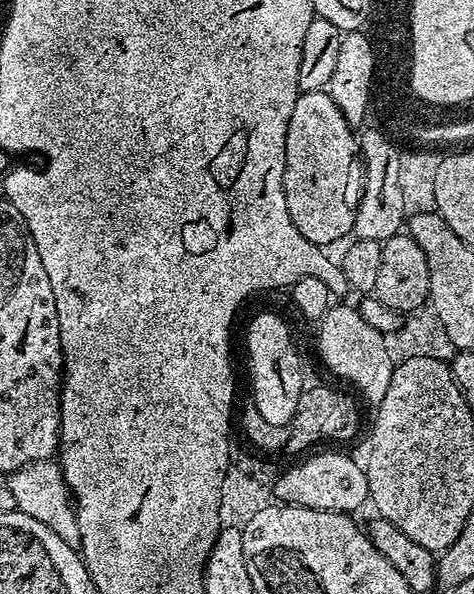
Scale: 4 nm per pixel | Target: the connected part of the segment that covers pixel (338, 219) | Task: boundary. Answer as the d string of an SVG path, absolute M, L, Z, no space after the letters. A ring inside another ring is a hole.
M299 92L296 107L292 107L292 119L288 119L286 140L286 166L284 167L284 195L288 203L288 215L296 223L296 231L313 245L327 247L341 237L349 238L354 231L356 211L362 198L362 155L358 137L344 119L340 107L332 103L329 92Z

